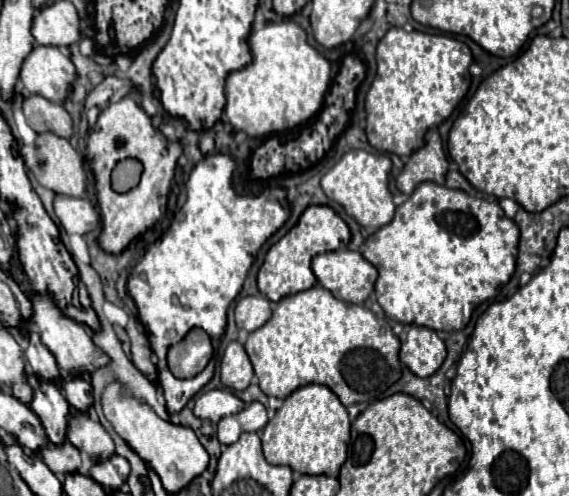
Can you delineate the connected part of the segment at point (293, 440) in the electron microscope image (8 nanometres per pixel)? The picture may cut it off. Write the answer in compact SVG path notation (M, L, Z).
M308 384L292 392L262 432L264 456L270 464L284 464L300 474L338 476L348 454L350 418L338 396L322 384Z

